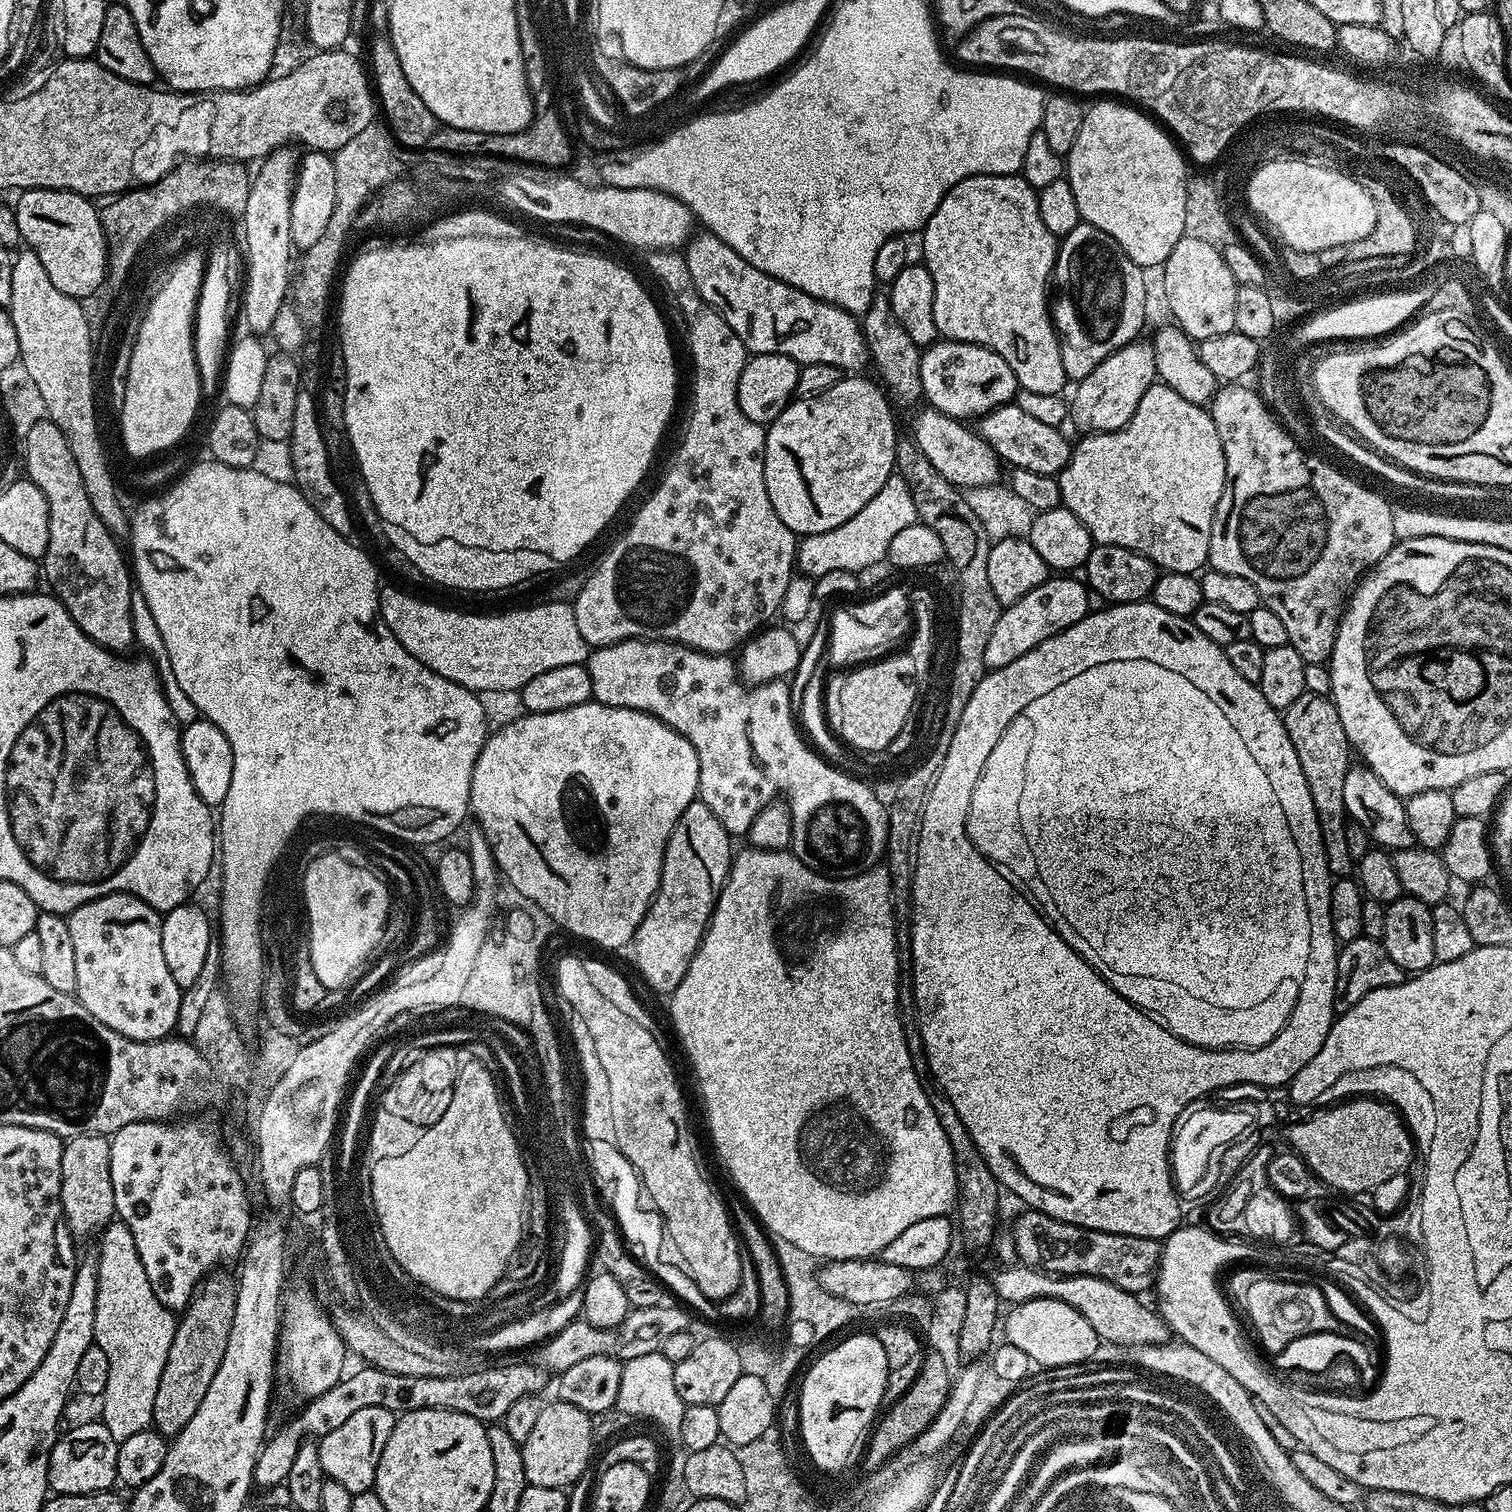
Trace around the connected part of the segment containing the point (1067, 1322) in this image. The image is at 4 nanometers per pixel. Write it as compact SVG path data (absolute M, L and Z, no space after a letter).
M1038 1298L1017 1304L1011 1311L1008 1321L1006 1316L1002 1324L1002 1332L1008 1335L1005 1336L1007 1343L1018 1346L1029 1356L1031 1363L1040 1364L1041 1369L1083 1364L1093 1359L1096 1347L1101 1347L1102 1341L1094 1326L1090 1326L1090 1322L1086 1322L1086 1318L1066 1302Z

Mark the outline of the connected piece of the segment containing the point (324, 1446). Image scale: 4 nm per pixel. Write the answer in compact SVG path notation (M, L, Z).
M369 1406L367 1410L357 1410L351 1418L346 1418L338 1430L330 1430L330 1434L319 1437L320 1461L325 1477L346 1486L346 1490L353 1494L373 1491L378 1462L382 1450L386 1450L386 1438L390 1438L396 1418L397 1413L382 1410L382 1406Z

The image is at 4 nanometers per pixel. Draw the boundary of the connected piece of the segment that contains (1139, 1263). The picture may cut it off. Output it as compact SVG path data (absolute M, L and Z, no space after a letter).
M1024 1210L1013 1222L1012 1244L1016 1247L1015 1259L1037 1268L1039 1272L1050 1272L1054 1276L1097 1276L1106 1282L1114 1282L1114 1286L1122 1290L1137 1294L1144 1294L1147 1288L1149 1291L1155 1285L1162 1251L1158 1240L1063 1224L1031 1210Z

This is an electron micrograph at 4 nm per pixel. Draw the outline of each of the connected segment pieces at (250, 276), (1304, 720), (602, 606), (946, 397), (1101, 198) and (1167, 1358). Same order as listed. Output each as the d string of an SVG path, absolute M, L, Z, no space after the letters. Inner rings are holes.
M285 146L274 150L264 157L259 165L260 173L255 173L251 181L249 197L244 222L244 260L248 265L244 268L244 320L248 323L247 331L252 334L271 333L274 318L286 307L290 296L290 285L294 279L294 263L292 255L292 235L290 234L290 202L292 201L292 187L296 184L296 169L298 167L298 152L295 147Z
M1305 690L1290 707L1283 709L1282 719L1286 726L1286 734L1290 734L1290 742L1294 742L1294 754L1298 754L1302 774L1306 774L1306 786L1310 786L1310 798L1314 798L1314 810L1318 814L1318 826L1322 830L1322 842L1326 850L1326 866L1332 871L1333 877L1351 877L1354 862L1350 858L1350 849L1346 846L1346 813L1342 798L1342 789L1350 767L1348 761L1350 745L1346 738L1346 730L1342 730L1342 718L1338 718L1336 703L1328 696L1319 696Z
M676 250L652 252L649 255L648 268L652 276L676 299L684 320L688 323L688 348L692 351L692 364L696 367L696 381L692 384L692 413L688 416L688 429L684 432L684 441L668 468L668 473L660 480L660 485L652 492L652 497L641 506L632 520L632 525L624 532L621 540L612 544L612 549L600 560L600 565L585 579L581 593L578 594L574 611L578 630L582 638L586 638L589 646L604 648L608 644L617 644L623 640L670 640L674 644L684 644L699 652L715 652L717 654L732 654L743 645L757 630L763 629L773 615L779 613L782 594L786 594L786 586L790 586L796 568L796 549L798 537L778 518L774 506L770 502L770 494L766 494L766 478L764 477L764 438L765 425L754 422L742 414L742 406L738 406L738 378L742 378L742 370L750 359L750 353L745 348L742 338L726 326L726 318L718 314L701 298L694 282L690 278L690 270L686 266L683 255Z
M937 339L920 353L923 399L942 414L961 422L986 415L1003 404L1013 403L1018 385L1014 370L994 350L957 340Z
M1104 98L1099 102L1101 102L1101 104L1096 104L1093 108L1089 107L1087 111L1085 111L1082 130L1078 130L1078 138L1074 141L1074 146L1068 151L1066 157L1066 179L1070 182L1070 190L1074 190L1074 198L1078 202L1081 221L1090 226L1094 226L1098 230L1102 230L1110 238L1114 238L1114 242L1117 246L1121 248L1134 263L1140 265L1141 269L1159 269L1170 258L1174 246L1178 246L1178 242L1185 237L1186 186L1190 179L1190 172L1187 172L1187 170L1184 169L1185 157L1182 155L1177 141L1173 139L1173 137L1169 135L1169 133L1165 131L1151 115L1145 114L1139 107L1129 106L1127 103L1117 102L1112 98Z
M1169 1340L1165 1344L1147 1344L1133 1348L1135 1362L1142 1368L1146 1368L1156 1374L1190 1384L1208 1396L1222 1411L1224 1416L1244 1435L1247 1443L1254 1443L1256 1448L1268 1448L1268 1444L1278 1444L1266 1425L1257 1415L1253 1397L1240 1382L1235 1381L1226 1370L1213 1362L1202 1350L1197 1350L1181 1340Z

